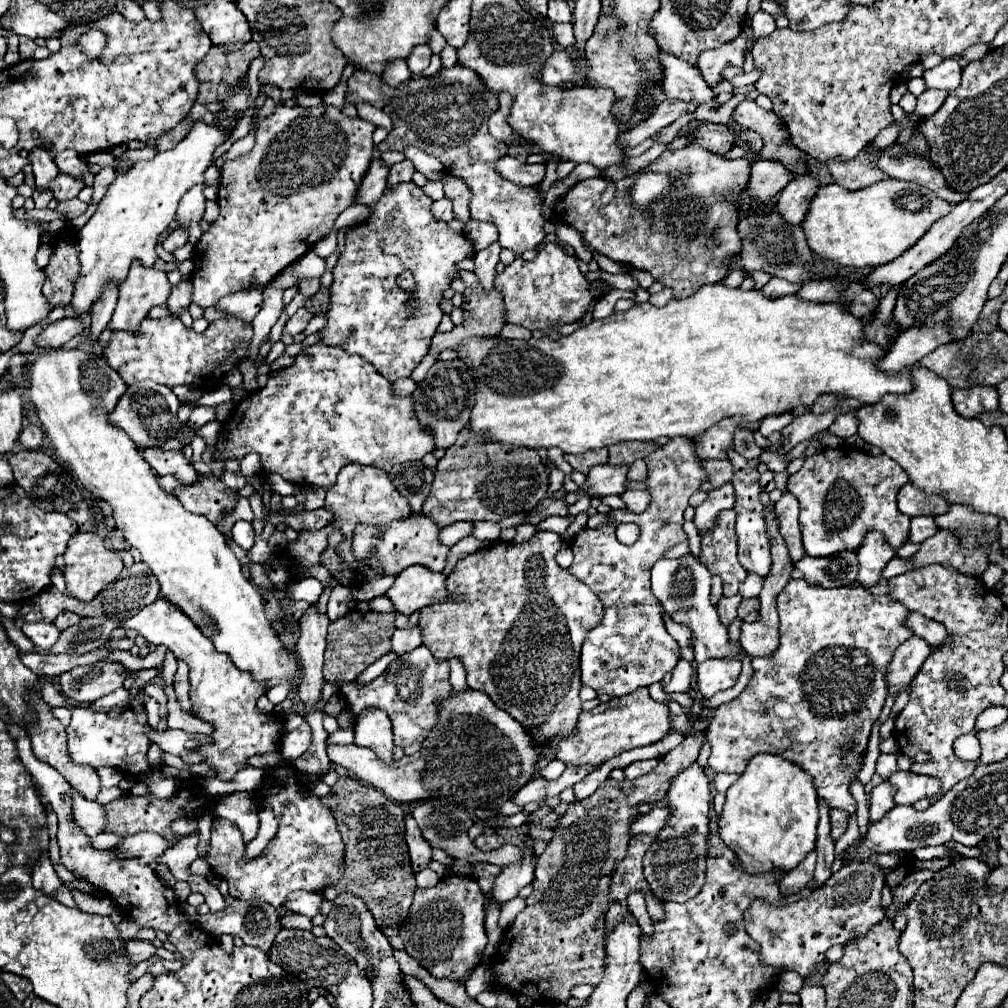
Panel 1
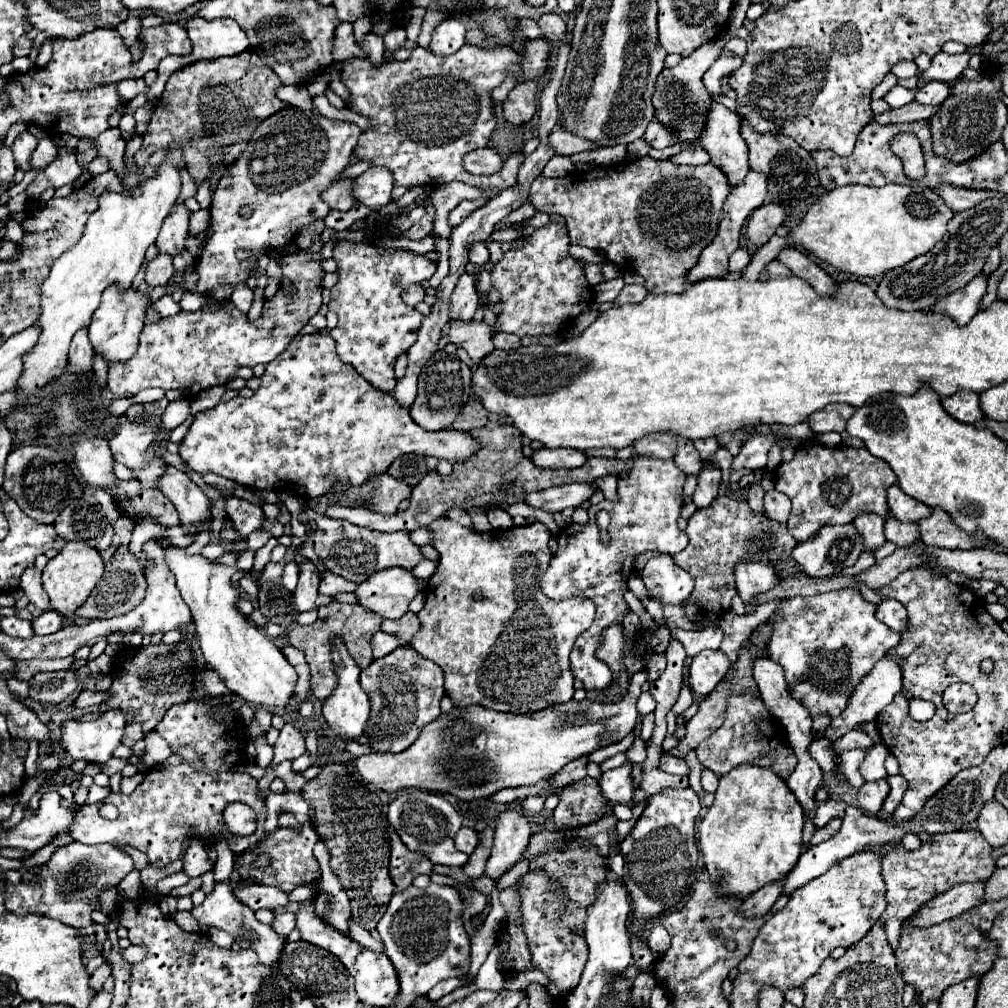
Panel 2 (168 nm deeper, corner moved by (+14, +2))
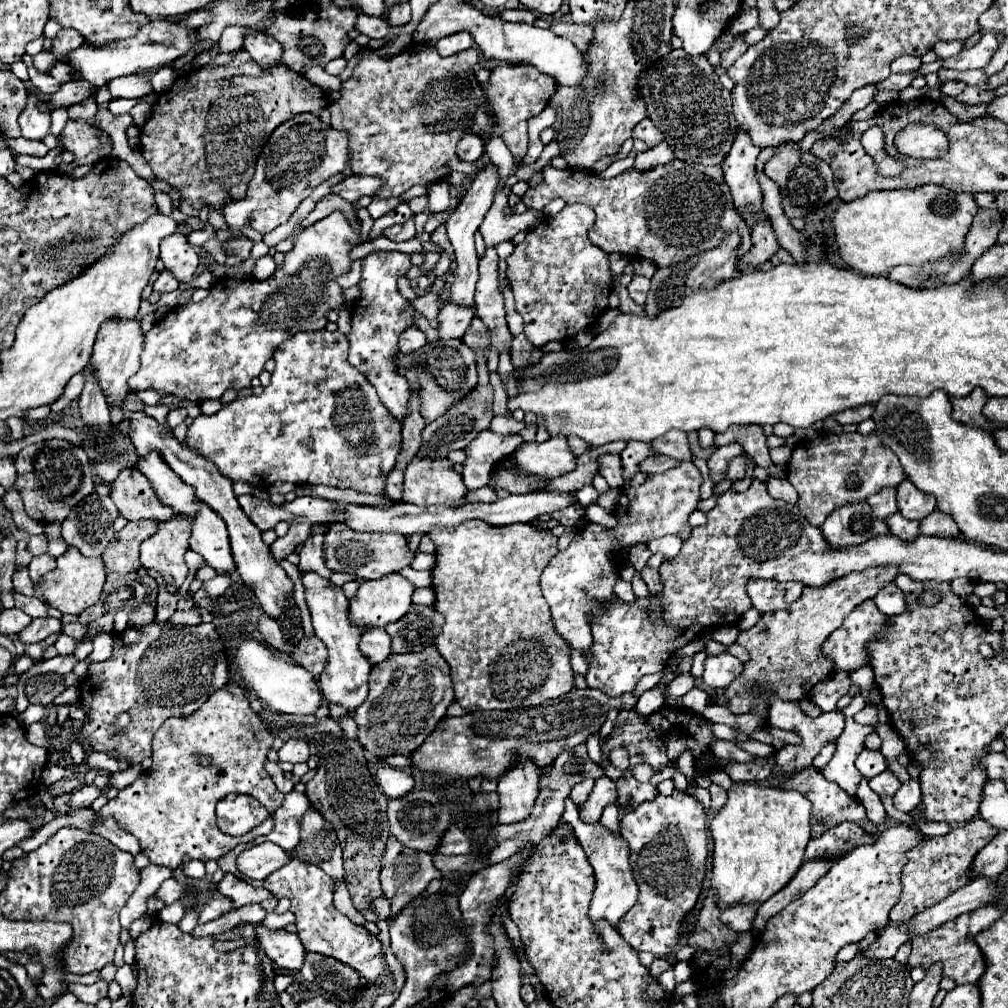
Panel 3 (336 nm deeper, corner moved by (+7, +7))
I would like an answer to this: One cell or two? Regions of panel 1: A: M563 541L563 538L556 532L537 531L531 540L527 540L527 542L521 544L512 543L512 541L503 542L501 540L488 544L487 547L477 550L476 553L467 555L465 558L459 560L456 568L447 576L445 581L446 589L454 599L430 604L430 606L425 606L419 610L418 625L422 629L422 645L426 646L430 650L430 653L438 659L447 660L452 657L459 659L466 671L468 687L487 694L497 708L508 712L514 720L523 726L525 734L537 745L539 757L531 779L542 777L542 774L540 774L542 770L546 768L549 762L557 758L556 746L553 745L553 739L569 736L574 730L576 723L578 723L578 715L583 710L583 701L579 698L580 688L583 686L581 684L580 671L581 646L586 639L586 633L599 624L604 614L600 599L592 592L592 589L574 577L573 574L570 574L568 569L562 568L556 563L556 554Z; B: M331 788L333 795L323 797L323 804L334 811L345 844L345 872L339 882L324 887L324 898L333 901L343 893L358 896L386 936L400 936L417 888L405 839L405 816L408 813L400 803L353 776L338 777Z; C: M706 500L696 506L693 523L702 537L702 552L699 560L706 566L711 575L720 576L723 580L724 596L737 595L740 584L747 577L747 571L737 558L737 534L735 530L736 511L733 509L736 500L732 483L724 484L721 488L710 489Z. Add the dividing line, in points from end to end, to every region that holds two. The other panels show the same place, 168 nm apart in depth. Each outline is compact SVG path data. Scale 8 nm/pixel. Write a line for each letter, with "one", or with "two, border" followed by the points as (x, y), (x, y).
A: one
B: one
C: two, border (732, 509), (724, 509), (715, 519), (715, 524), (701, 535)

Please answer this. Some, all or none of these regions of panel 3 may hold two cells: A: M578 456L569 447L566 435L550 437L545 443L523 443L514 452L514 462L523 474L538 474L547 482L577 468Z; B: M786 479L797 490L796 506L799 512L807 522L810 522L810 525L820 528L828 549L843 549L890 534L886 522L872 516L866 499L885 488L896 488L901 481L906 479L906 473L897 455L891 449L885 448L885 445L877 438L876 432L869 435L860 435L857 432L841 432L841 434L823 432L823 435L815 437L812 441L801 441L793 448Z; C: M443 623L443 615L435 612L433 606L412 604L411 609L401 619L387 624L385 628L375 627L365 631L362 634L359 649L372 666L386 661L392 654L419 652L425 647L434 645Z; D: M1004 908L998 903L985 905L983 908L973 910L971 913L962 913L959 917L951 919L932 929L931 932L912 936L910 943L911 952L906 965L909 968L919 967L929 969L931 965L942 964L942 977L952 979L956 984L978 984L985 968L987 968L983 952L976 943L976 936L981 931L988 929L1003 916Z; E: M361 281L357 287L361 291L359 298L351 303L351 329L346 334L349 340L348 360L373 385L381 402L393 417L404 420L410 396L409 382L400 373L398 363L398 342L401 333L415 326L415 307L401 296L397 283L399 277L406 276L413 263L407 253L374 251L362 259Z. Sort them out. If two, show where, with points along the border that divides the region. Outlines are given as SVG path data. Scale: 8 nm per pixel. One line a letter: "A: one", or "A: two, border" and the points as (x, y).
A: one
B: two, border (865, 501), (862, 500), (839, 506), (820, 527)
C: two, border (384, 628), (390, 637), (392, 653)
D: one
E: one

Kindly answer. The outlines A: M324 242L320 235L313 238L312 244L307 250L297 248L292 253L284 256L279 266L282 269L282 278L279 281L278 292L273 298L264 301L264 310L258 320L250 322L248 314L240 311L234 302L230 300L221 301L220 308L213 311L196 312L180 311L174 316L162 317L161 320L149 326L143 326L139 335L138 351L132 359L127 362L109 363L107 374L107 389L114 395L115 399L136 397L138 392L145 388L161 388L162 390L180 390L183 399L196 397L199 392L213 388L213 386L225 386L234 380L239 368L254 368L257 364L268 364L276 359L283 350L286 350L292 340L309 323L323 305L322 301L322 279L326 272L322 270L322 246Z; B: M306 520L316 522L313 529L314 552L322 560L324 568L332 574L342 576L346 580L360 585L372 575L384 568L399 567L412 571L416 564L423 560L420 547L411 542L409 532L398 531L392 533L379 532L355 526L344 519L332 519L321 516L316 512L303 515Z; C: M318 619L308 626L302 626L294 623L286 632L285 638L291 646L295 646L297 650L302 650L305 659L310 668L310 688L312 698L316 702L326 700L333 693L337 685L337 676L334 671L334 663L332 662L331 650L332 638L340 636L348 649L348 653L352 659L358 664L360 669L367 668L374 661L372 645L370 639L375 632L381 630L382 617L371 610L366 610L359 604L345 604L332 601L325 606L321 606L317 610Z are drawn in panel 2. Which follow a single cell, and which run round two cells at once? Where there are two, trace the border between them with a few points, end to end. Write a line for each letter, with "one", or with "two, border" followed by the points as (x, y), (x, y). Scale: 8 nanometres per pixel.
A: one
B: one
C: one

